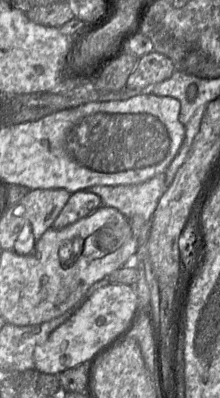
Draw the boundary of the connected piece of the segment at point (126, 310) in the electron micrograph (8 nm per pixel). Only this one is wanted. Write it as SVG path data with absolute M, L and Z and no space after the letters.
M109 283L97 289L85 303L48 339L34 351L35 369L58 375L61 372L88 364L93 356L120 334L128 333L128 326L138 313L138 292L134 286Z

